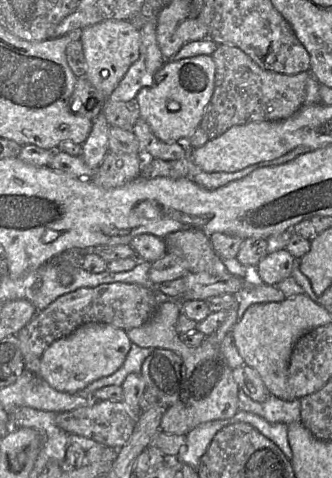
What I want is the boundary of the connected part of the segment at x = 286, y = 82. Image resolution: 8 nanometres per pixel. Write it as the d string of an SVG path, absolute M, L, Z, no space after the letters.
M229 44L218 45L211 56L216 66L214 91L199 125L184 143L189 149L201 147L233 126L287 119L305 104L310 71L293 75L266 71L241 49Z

